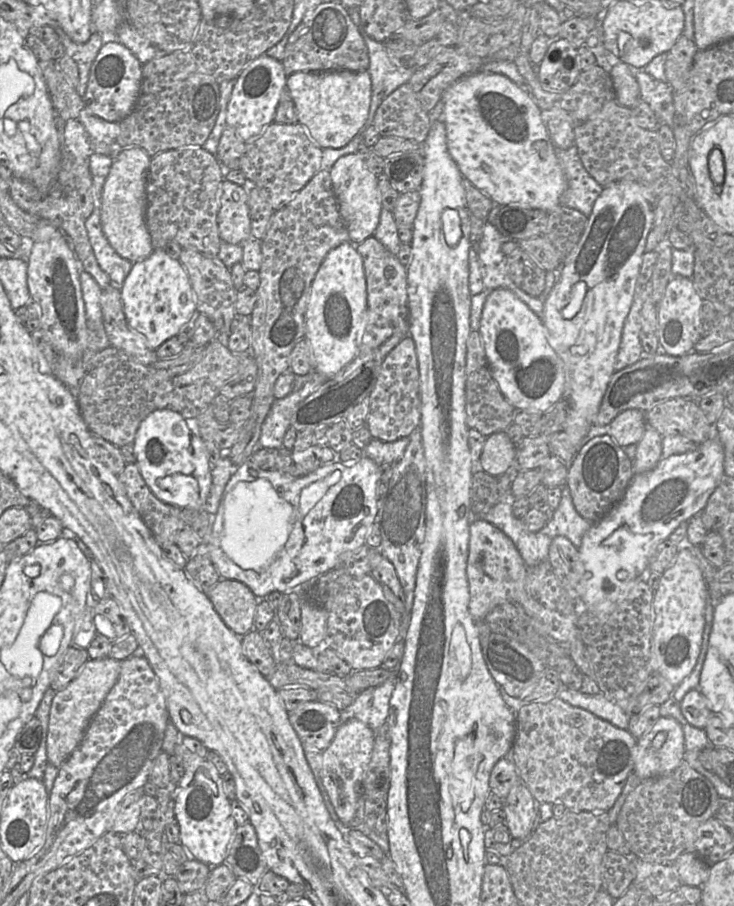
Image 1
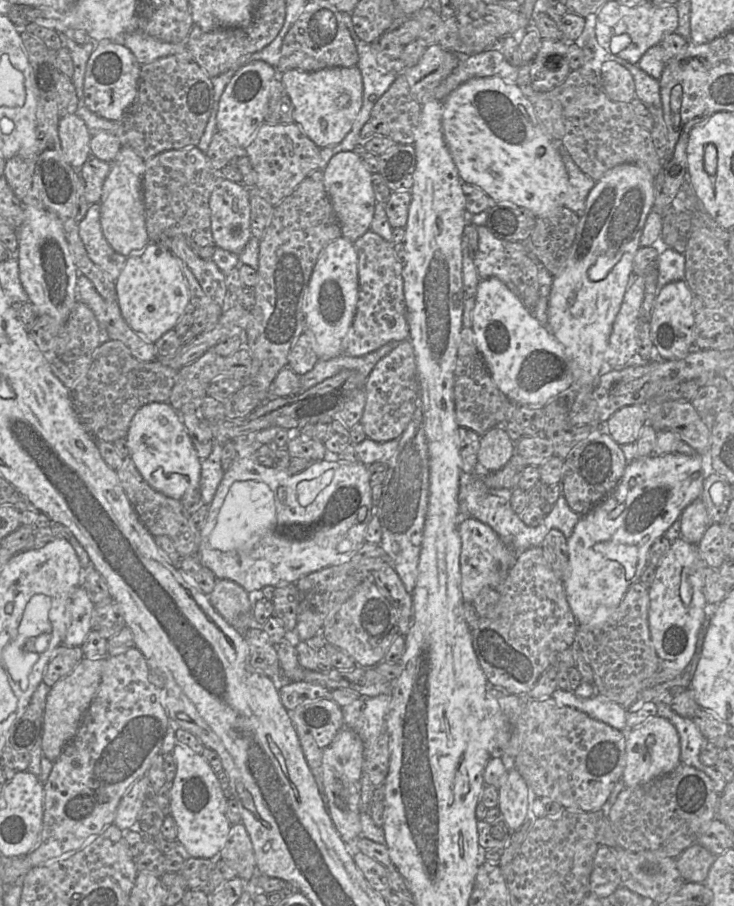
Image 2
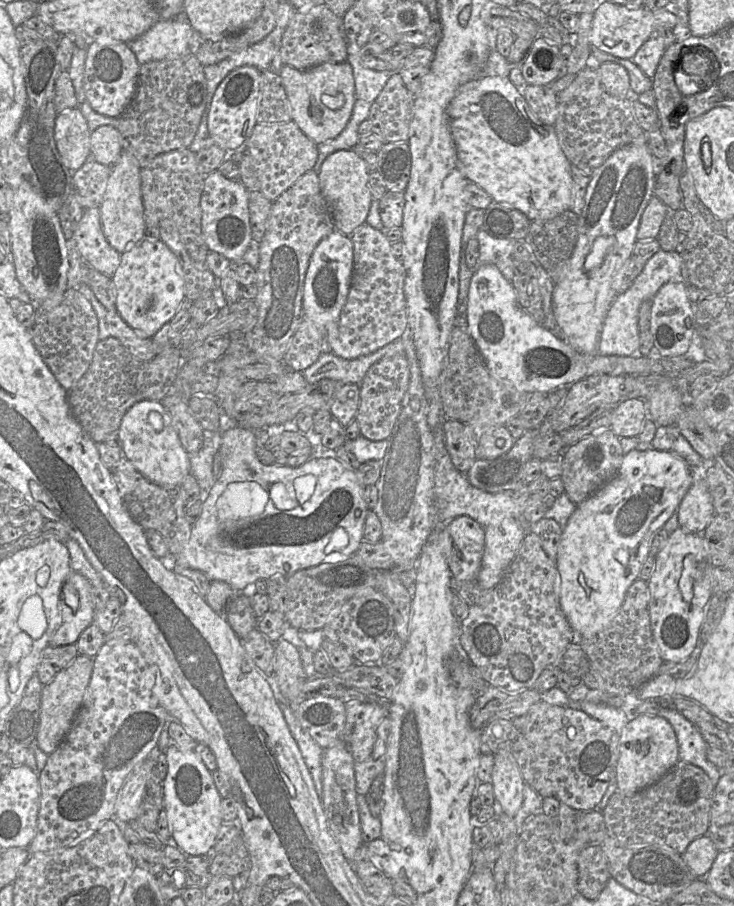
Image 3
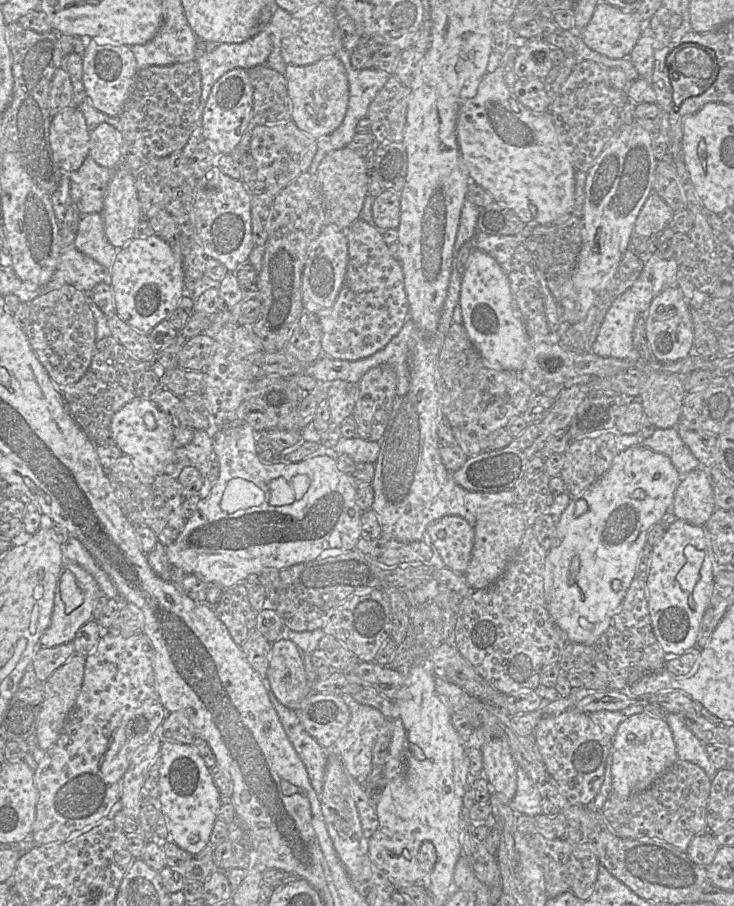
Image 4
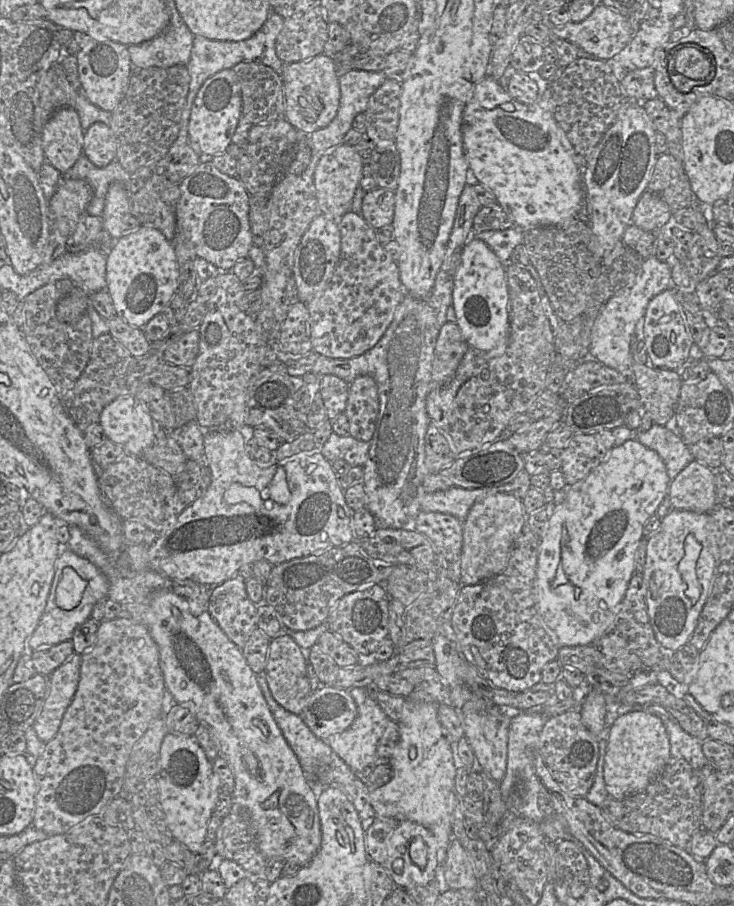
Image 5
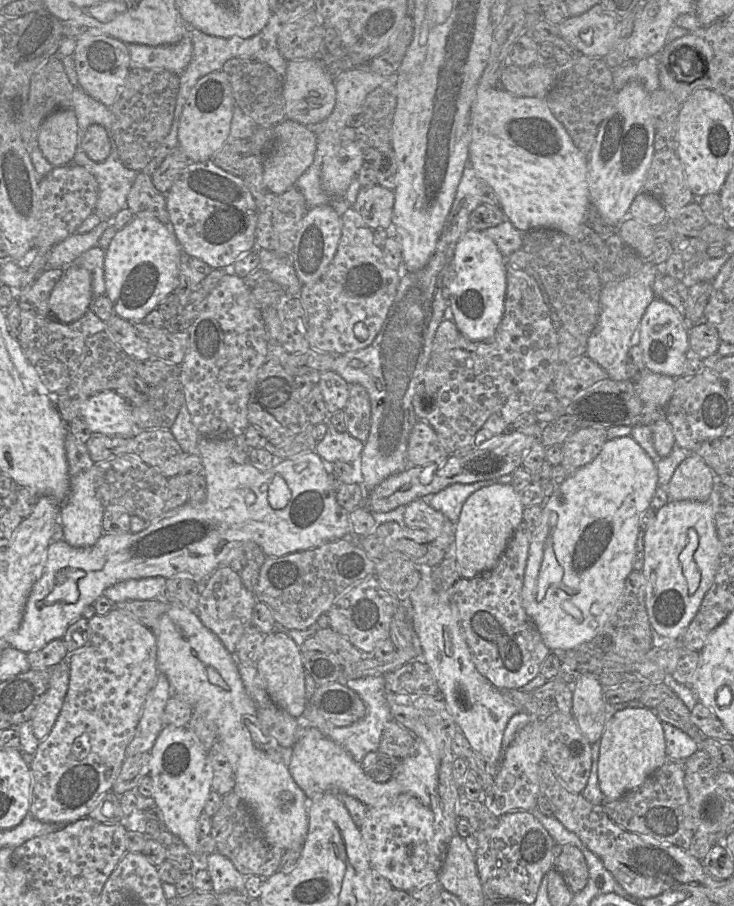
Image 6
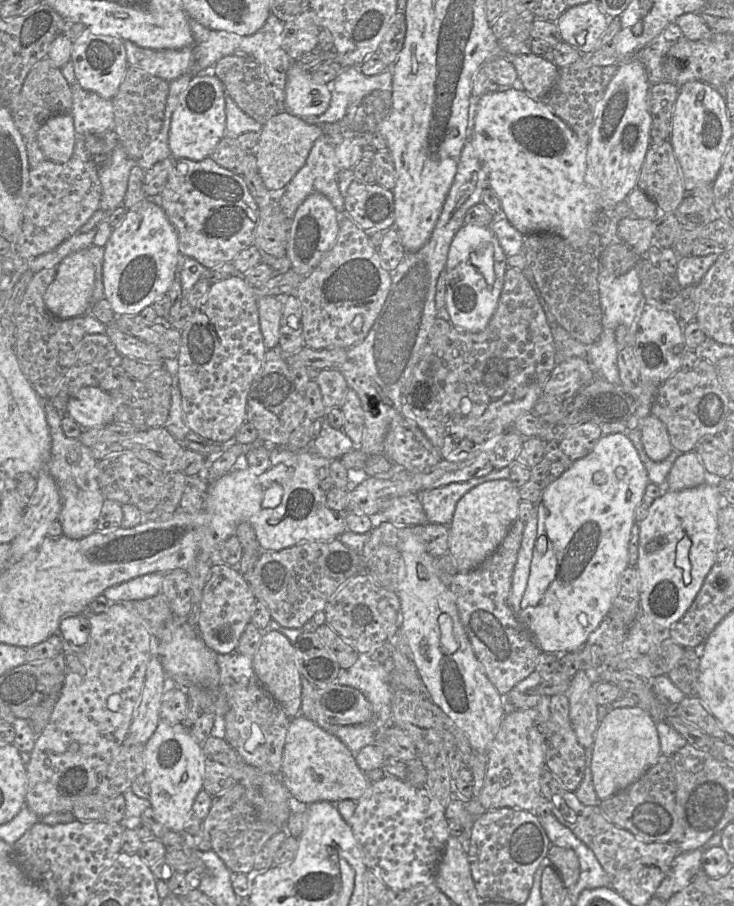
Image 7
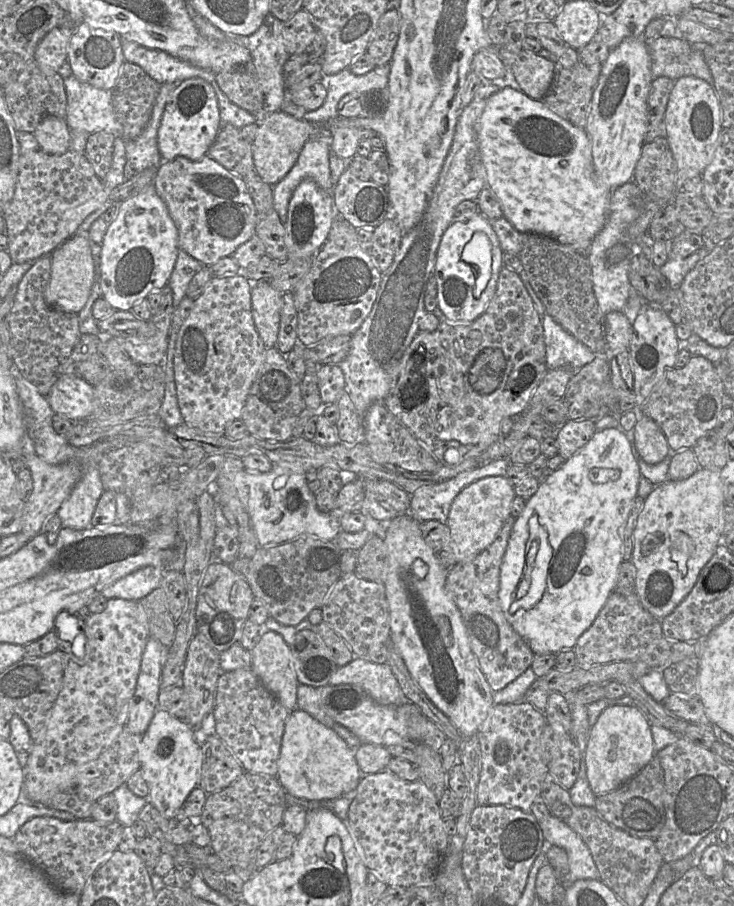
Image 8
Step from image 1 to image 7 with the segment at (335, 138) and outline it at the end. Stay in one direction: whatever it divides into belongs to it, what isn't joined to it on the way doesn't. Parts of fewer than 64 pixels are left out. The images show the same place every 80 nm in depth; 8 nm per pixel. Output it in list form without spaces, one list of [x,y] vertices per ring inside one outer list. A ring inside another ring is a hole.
[[[292,63],[286,82],[286,110],[301,118],[319,116],[328,109],[330,102],[330,85],[314,82],[309,71]]]

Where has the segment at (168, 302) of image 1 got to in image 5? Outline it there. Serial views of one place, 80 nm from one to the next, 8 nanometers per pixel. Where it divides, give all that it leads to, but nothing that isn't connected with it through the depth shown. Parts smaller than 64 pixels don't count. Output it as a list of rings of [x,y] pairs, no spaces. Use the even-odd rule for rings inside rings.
[[[143,225],[136,231],[124,233],[107,249],[106,282],[116,314],[128,324],[143,329],[155,315],[163,312],[178,291],[179,270],[172,242],[159,230]]]

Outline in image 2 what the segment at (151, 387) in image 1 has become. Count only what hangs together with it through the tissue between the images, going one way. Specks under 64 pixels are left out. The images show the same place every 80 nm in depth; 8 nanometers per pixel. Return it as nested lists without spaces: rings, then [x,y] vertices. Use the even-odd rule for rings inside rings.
[[[109,339],[99,345],[86,376],[71,391],[72,404],[79,421],[95,440],[113,443],[126,438],[130,423],[141,407],[169,401],[177,373],[160,358],[140,361],[122,342]]]

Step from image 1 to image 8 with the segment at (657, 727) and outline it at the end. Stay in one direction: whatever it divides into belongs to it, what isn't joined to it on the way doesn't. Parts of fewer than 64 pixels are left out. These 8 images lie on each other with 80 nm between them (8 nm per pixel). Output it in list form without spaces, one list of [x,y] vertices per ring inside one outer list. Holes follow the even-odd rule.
[[[636,706],[607,707],[591,726],[585,751],[586,773],[592,792],[604,795],[627,783],[655,756],[651,724]]]

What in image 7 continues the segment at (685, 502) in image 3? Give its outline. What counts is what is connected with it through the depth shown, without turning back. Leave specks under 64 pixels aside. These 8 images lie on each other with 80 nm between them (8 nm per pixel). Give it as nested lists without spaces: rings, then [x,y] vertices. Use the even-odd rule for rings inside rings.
[[[695,451],[681,453],[672,465],[667,482],[670,491],[681,491],[698,487],[707,481],[713,483]]]

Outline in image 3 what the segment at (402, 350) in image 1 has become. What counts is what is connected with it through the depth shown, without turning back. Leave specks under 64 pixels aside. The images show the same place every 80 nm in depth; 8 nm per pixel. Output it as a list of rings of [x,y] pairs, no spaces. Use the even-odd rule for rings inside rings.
[[[404,354],[385,357],[368,369],[360,384],[360,402],[356,414],[360,435],[372,441],[388,438],[400,414],[409,382],[409,363]]]

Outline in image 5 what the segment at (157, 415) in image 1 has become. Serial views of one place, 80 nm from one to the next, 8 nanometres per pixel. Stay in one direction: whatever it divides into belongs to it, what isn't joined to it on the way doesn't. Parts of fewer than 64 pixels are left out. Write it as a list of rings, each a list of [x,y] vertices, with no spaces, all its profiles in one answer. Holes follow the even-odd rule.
[[[122,395],[104,407],[99,424],[107,439],[120,445],[124,454],[141,457],[160,427],[136,397]]]

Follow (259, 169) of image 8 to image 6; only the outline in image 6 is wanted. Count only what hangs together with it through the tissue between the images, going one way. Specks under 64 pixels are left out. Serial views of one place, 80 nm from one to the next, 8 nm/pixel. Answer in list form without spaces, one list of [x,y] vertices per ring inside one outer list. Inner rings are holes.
[[[287,118],[274,128],[275,150],[264,157],[263,181],[268,192],[282,194],[296,185],[298,178],[313,162],[317,137],[306,125]]]

